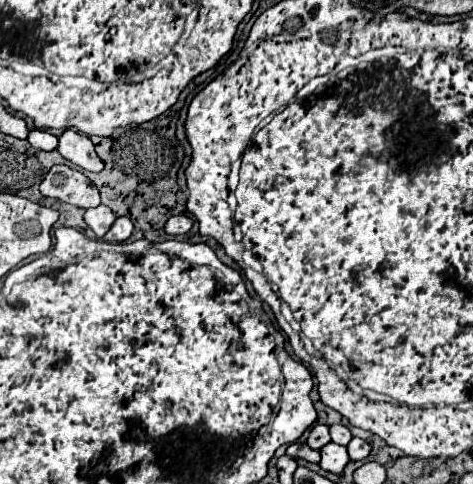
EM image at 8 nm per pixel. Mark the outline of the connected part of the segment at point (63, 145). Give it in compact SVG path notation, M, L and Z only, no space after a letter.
M76 131L62 133L58 151L60 151L60 155L64 159L72 161L74 165L78 165L78 167L82 167L86 171L98 173L98 171L104 169L104 163L102 163L102 159L96 153L94 143L82 133L76 133Z

